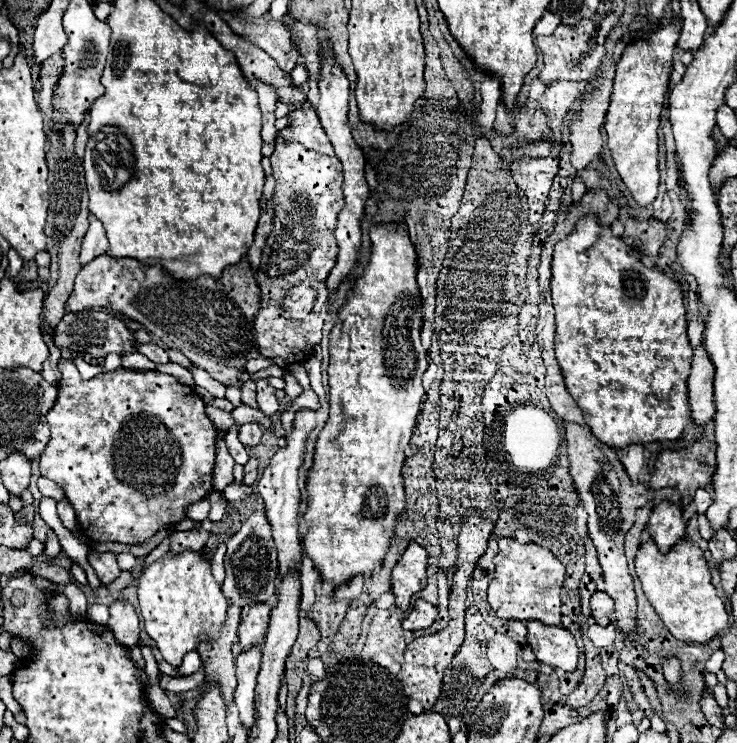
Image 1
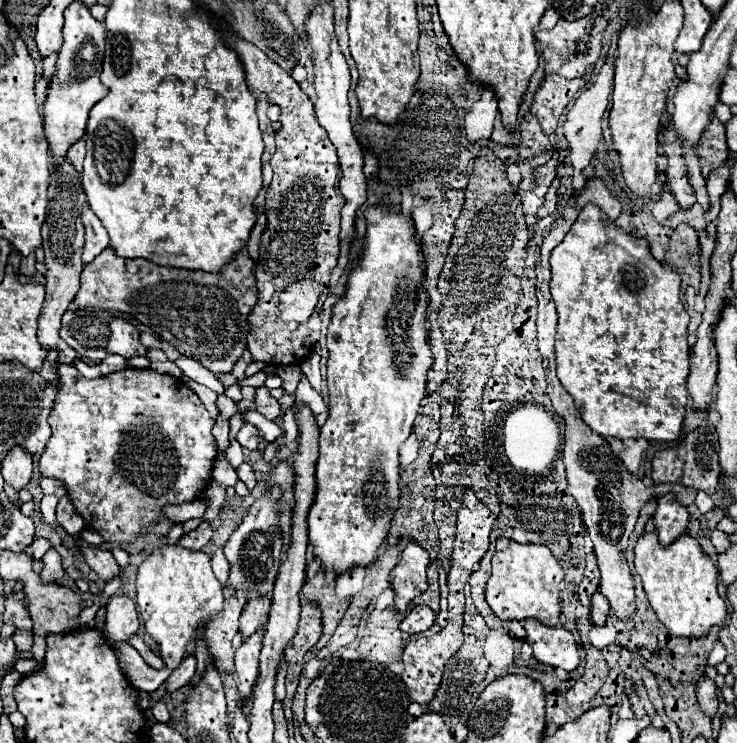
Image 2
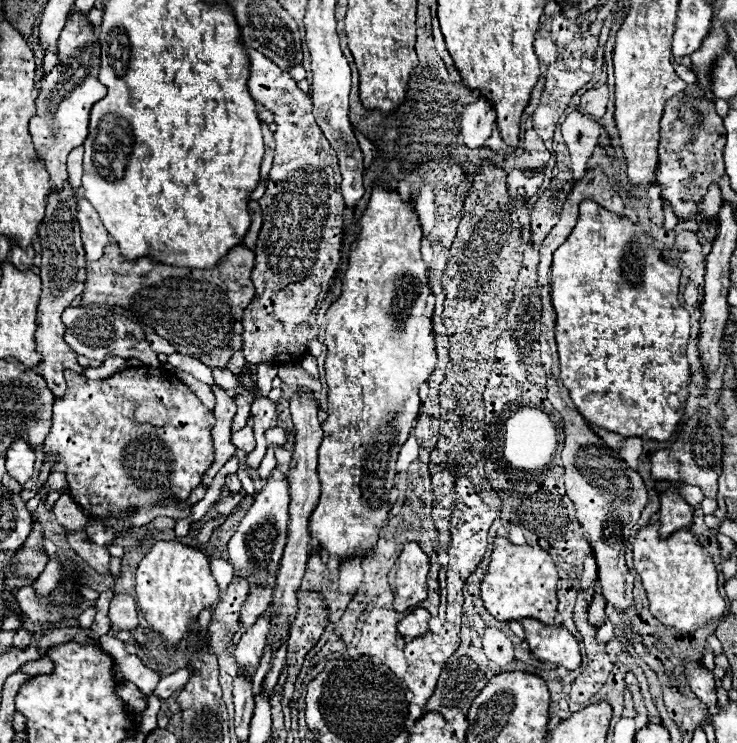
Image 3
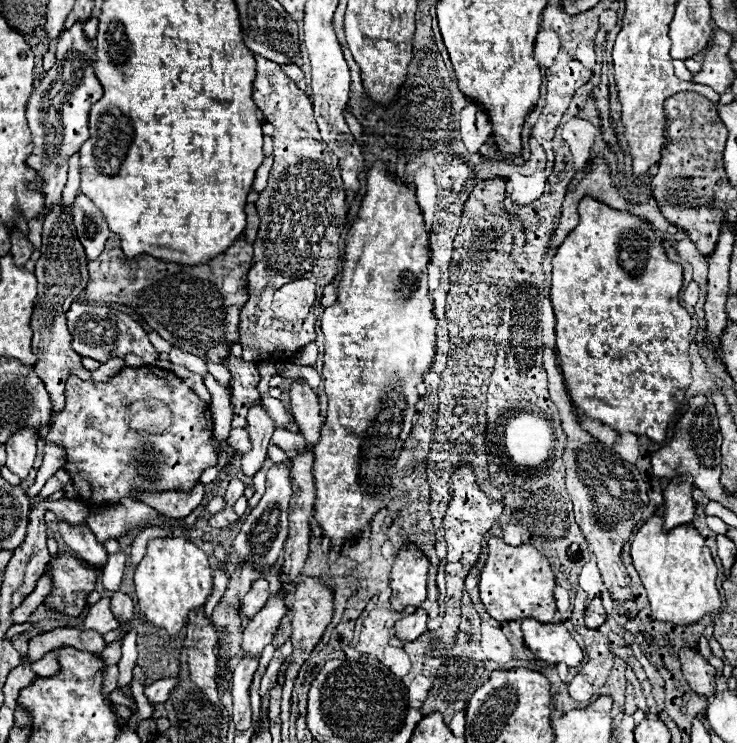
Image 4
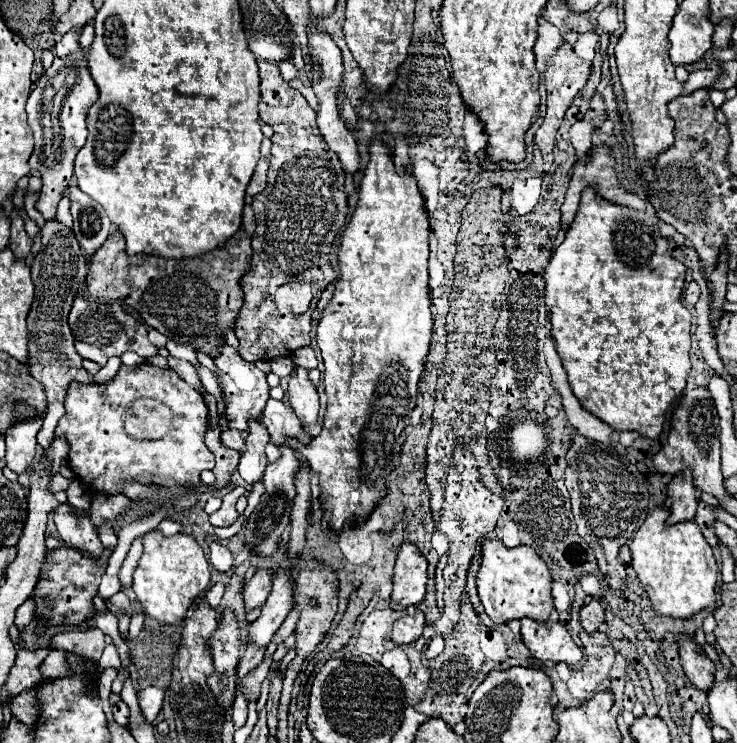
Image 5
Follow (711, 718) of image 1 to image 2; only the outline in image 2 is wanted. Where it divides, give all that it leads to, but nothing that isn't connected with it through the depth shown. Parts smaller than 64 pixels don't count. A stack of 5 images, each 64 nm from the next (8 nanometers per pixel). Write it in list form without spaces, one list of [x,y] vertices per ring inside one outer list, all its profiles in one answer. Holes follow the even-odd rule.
[[[702,676],[696,680],[696,694],[698,694],[698,702],[700,702],[700,708],[704,708],[704,712],[712,718],[716,712],[718,712],[718,696],[716,696],[716,684],[714,680]]]

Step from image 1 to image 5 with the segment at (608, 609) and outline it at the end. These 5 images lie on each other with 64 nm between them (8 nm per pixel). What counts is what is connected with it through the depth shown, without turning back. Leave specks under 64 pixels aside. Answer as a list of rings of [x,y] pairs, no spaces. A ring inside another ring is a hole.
[[[596,598],[590,604],[580,608],[580,622],[588,634],[596,632],[598,626],[604,622],[604,608],[600,606],[600,602]]]

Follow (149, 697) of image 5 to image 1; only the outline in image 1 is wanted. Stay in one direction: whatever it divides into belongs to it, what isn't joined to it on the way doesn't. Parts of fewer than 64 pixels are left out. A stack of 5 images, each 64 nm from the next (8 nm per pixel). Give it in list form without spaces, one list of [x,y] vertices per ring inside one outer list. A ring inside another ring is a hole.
[[[188,652],[188,656],[184,656],[184,662],[182,666],[178,666],[176,670],[176,676],[174,678],[184,678],[184,676],[190,676],[194,674],[196,670],[202,668],[202,658],[196,654],[196,652]]]

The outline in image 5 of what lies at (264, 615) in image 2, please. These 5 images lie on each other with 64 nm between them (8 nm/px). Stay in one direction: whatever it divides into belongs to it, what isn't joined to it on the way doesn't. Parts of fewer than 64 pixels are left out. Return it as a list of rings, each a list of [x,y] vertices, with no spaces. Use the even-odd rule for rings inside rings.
[[[256,570],[244,588],[246,610],[262,606],[270,594],[270,588],[272,588],[272,574],[266,570]]]

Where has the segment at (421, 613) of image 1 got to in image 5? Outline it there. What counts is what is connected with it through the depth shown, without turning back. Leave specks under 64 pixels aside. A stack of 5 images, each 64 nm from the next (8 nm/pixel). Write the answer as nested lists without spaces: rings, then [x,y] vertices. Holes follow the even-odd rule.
[[[416,612],[416,614],[408,614],[400,620],[394,622],[392,626],[392,634],[390,634],[390,640],[398,646],[404,646],[404,644],[412,644],[420,638],[422,630],[424,630],[426,622],[424,622],[424,614],[422,612]]]

